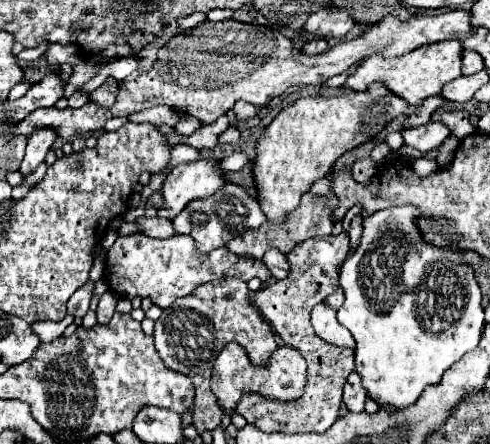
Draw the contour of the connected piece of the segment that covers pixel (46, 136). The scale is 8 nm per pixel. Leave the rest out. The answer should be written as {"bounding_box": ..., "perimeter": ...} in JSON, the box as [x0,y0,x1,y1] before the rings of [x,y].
{"bounding_box":[20,127,56,177],"perimeter":[[[40,127],[38,131],[34,131],[34,135],[28,137],[28,145],[26,145],[26,155],[22,159],[20,165],[20,173],[26,177],[28,173],[32,173],[46,157],[48,149],[52,147],[56,135],[54,131],[50,131],[50,127]]]}

